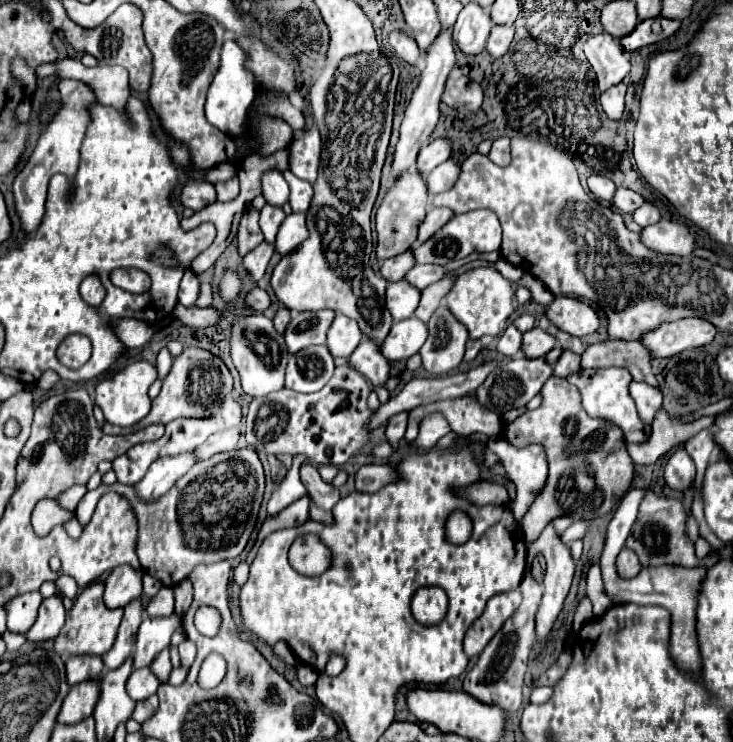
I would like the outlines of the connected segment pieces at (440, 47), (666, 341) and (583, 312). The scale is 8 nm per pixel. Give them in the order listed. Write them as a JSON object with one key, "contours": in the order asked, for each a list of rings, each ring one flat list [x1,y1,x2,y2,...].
{"contours":[[[452,29,444,31,438,41,434,41,434,45,424,53,426,57,426,67,422,71,422,79,418,83,418,89,414,91,412,95,412,101,406,109,406,115,404,115,404,121,400,125,400,139,398,139,398,145,394,149,394,161,392,161,392,171,390,171,390,179,398,179,404,171,412,169,416,165,416,157,418,157,418,151,422,145,426,145,430,141,430,133,432,129,436,127,438,123,438,117,440,117,440,97,442,97,442,89,444,89,444,83,448,79,448,73,452,71,454,67,454,43,452,43]],[[690,317,674,323,662,323,654,333,646,333,642,343,652,349,654,357,672,357,684,349,708,345,716,335,716,327,706,319]],[[554,297,546,309,546,319,548,327,570,333,574,337,590,335,600,325,598,313,590,305,572,297]]]}

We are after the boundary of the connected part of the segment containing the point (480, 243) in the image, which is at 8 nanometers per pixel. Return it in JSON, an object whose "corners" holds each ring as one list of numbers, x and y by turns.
{"corners":[[478,209,478,211,468,211,468,213,462,213,462,215,454,215,442,229,438,229,438,233,434,233,428,241,424,241,416,249,412,249,412,253,414,253,416,263,446,265,448,261,464,259,474,251,478,251,478,253,498,251,500,241,502,241,502,229,500,229,500,221,498,221,496,213,490,213,486,209]]}

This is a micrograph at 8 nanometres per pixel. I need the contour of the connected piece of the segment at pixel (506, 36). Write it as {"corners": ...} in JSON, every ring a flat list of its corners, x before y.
{"corners":[[494,25,488,37,486,51,498,59,508,53,512,39,514,39,514,25]]}

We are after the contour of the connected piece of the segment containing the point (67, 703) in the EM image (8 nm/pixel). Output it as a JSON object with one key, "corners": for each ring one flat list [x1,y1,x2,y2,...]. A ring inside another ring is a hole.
{"corners":[[74,685,64,699,56,721,62,725,76,725,94,713,96,701,98,685,78,685,78,687]]}

